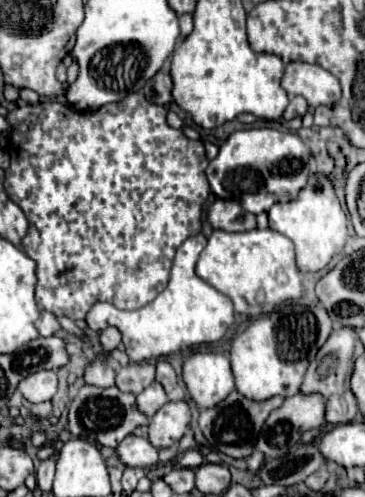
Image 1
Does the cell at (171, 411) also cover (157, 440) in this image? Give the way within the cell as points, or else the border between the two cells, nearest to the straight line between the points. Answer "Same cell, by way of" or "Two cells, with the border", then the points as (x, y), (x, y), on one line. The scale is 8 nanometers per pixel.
Same cell, by way of (180, 423)

